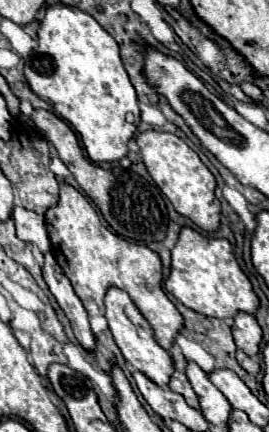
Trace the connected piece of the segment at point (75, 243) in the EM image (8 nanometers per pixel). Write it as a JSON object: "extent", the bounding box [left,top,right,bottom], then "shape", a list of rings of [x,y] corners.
{"extent":[45,184,183,350],"shape":[[[61,184],[59,204],[49,208],[45,214],[47,232],[51,238],[53,254],[69,278],[75,294],[81,298],[89,316],[99,316],[103,312],[103,296],[109,286],[125,290],[139,312],[149,322],[157,344],[165,350],[171,348],[175,336],[183,328],[183,316],[173,306],[173,302],[163,292],[163,274],[159,254],[147,246],[131,244],[117,234],[109,232],[91,202],[73,186]]]}

